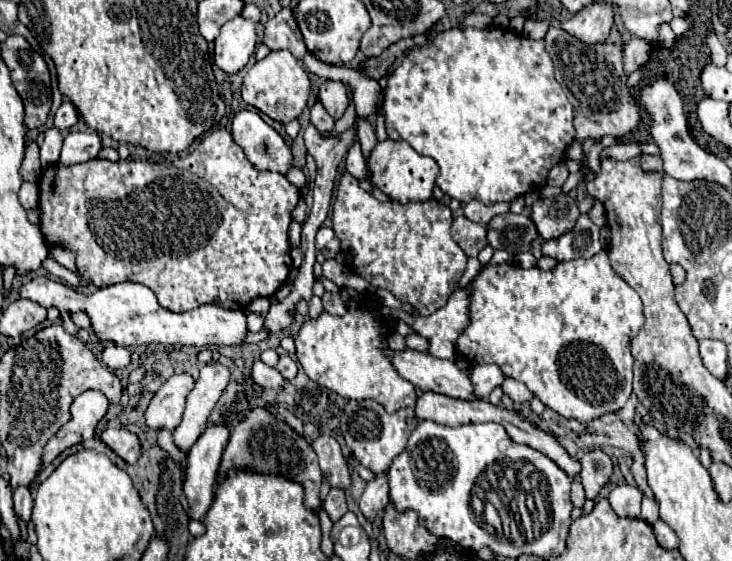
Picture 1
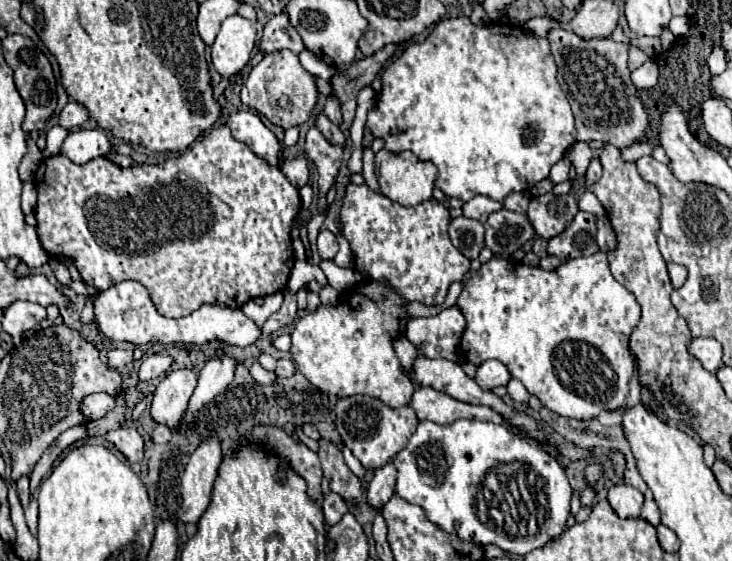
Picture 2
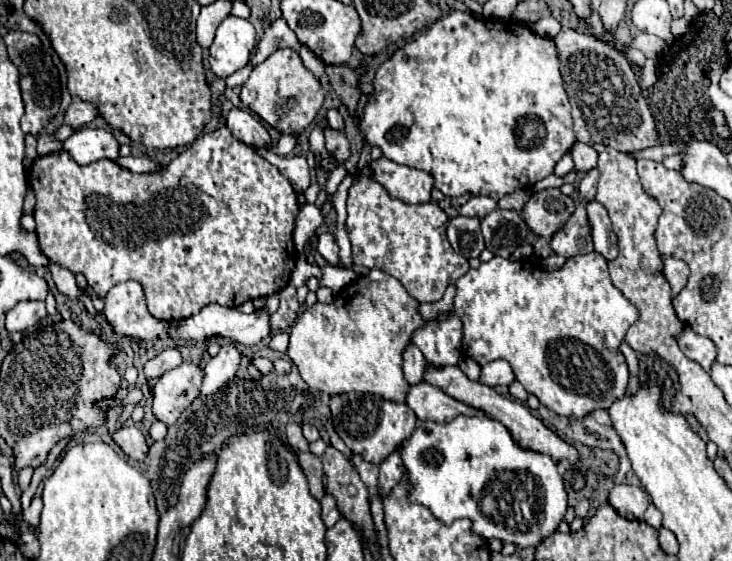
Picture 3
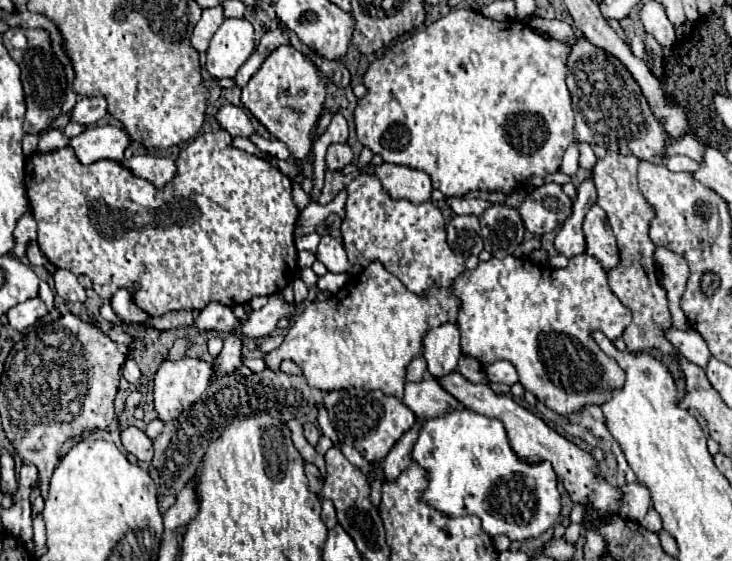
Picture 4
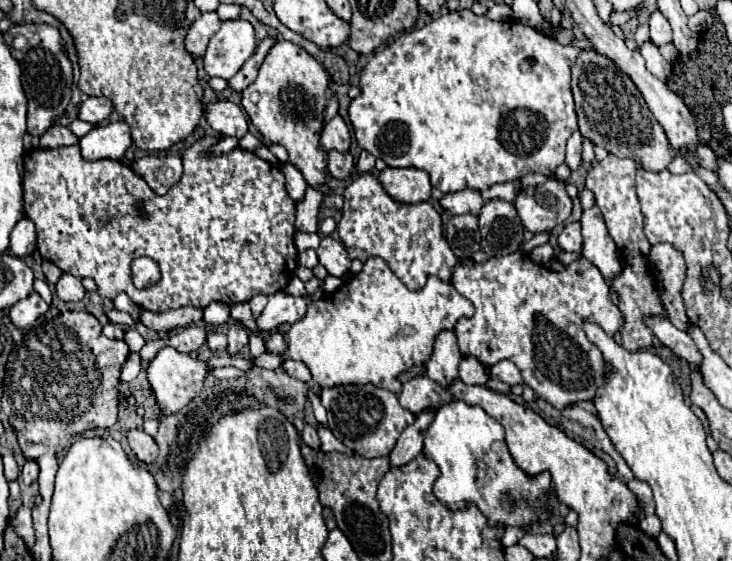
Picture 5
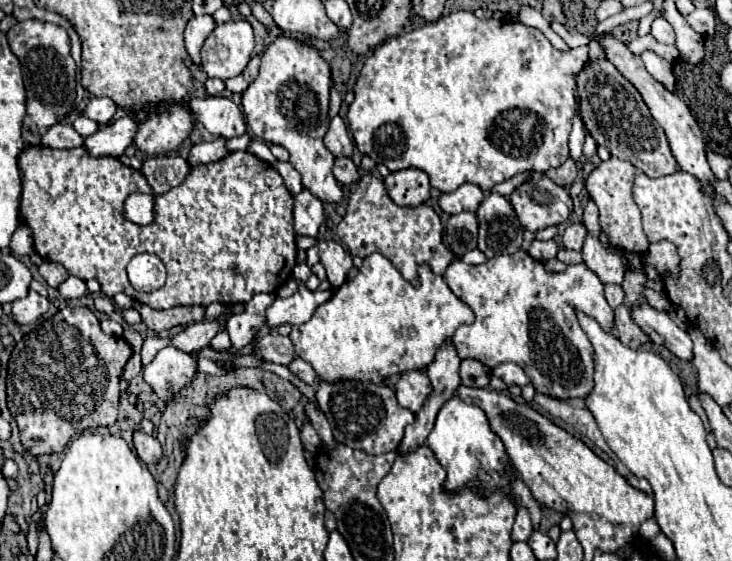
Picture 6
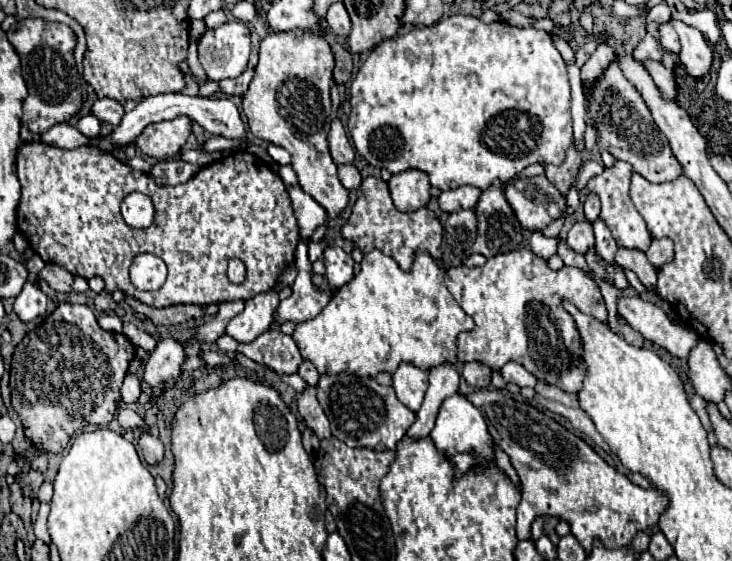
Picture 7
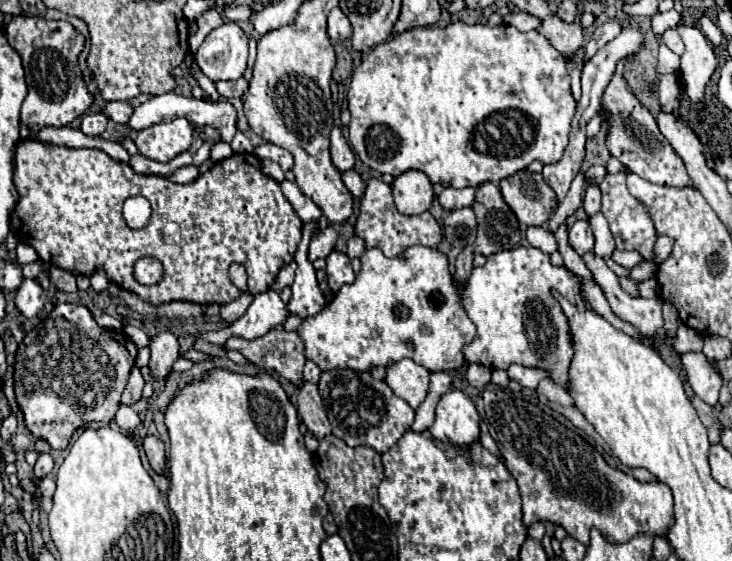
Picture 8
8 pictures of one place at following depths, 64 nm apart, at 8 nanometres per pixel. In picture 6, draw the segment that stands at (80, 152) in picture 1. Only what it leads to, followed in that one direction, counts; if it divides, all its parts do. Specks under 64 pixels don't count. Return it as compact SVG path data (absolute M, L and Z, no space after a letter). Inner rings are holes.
M132 114L110 122L106 128L96 130L92 136L84 138L84 148L90 156L114 156L120 158L124 150L134 142L136 120Z

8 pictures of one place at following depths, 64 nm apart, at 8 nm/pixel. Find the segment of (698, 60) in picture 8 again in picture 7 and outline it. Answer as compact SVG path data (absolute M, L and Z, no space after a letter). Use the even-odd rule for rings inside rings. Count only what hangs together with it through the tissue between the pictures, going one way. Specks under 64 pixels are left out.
M670 20L670 24L674 26L674 30L680 36L680 62L686 66L688 74L694 78L702 78L704 74L708 74L710 66L712 66L712 50L706 44L706 38L702 36L702 32L698 32L696 28L686 26L680 20Z

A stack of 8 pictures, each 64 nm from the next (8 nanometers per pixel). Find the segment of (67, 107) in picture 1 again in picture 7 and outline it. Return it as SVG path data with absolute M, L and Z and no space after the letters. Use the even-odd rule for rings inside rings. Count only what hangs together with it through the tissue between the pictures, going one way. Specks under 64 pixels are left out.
M98 98L94 104L92 104L92 114L100 120L100 122L110 122L110 124L118 124L124 110L122 110L122 104L116 102L116 100L110 100L110 98Z

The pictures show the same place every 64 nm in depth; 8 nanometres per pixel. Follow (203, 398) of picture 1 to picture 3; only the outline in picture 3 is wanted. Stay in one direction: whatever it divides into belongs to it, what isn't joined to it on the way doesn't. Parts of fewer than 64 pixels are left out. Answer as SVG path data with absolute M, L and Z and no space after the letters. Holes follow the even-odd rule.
M224 344L220 352L204 366L204 380L198 396L210 396L228 384L240 366L240 352L232 344Z

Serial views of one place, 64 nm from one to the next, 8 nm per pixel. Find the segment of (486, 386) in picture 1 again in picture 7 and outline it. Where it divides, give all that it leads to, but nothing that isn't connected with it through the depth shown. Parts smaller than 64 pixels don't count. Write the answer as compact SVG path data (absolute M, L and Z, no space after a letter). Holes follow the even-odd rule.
M516 362L504 364L504 368L500 368L500 374L506 382L514 382L518 386L532 386L532 388L536 386L536 378L524 366L520 366Z

